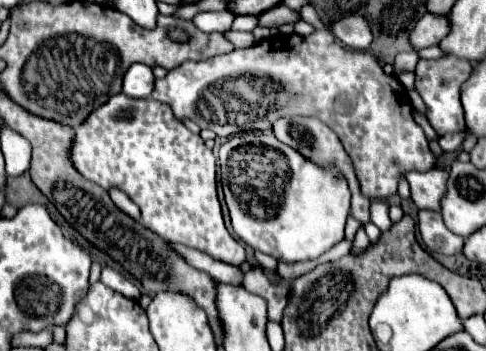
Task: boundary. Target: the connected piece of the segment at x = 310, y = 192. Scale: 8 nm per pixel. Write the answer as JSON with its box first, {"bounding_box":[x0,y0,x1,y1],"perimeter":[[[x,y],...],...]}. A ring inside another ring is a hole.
{"bounding_box":[219,131,351,263],"perimeter":[[[247,131],[233,135],[227,143],[221,145],[219,163],[221,163],[221,185],[233,229],[253,249],[261,249],[276,259],[283,258],[283,261],[295,263],[315,259],[327,249],[331,249],[335,243],[343,241],[345,223],[349,217],[351,191],[345,177],[337,173],[335,165],[327,165],[325,169],[317,163],[311,163],[293,147],[287,147],[285,143],[277,141],[271,131]],[[266,235],[273,238],[274,245],[267,241]]]}

